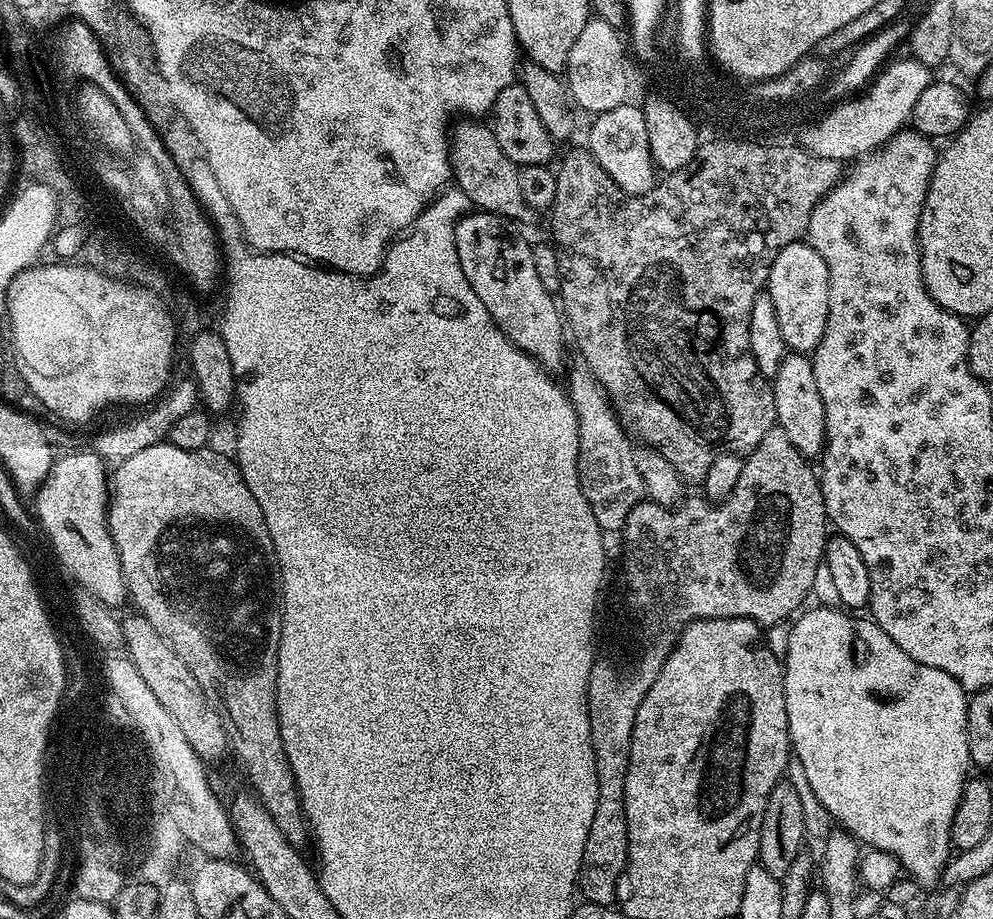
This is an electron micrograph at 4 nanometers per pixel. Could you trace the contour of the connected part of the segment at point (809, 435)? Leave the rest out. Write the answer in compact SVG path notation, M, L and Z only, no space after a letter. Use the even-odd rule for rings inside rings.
M789 351L778 366L778 374L770 377L774 406L776 407L776 424L794 442L802 455L816 458L824 450L824 403L822 394L818 394L818 382L814 378L811 359L805 353Z

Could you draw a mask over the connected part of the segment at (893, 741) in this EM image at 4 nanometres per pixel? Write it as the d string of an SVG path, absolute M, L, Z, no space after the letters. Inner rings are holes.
M812 606L809 612L801 611L795 617L796 625L788 632L788 649L782 652L784 665L784 697L786 698L786 718L788 719L788 739L791 751L805 770L810 789L817 796L818 802L825 807L829 817L837 820L843 831L855 836L861 845L869 849L894 854L901 869L921 886L936 884L943 874L953 851L952 823L962 798L965 780L969 779L970 761L966 742L966 710L969 693L946 670L934 670L934 666L922 666L914 662L883 632L871 619L855 620L855 615L832 606Z

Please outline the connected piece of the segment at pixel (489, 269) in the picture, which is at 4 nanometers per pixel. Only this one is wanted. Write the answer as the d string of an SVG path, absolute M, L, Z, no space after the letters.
M472 210L467 216L459 217L454 230L458 262L474 294L482 298L499 335L506 336L510 343L534 357L545 369L553 370L559 364L561 367L566 360L566 324L553 293L548 292L538 278L533 245L527 244L507 226L503 217L485 211Z

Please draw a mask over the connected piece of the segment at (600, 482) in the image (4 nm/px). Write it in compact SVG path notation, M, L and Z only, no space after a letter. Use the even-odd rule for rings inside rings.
M577 352L571 353L566 360L567 368L566 391L571 404L575 406L579 424L579 484L601 531L619 531L623 527L624 518L629 516L629 511L641 503L645 495L636 456L621 428L621 421L594 378L586 358Z

